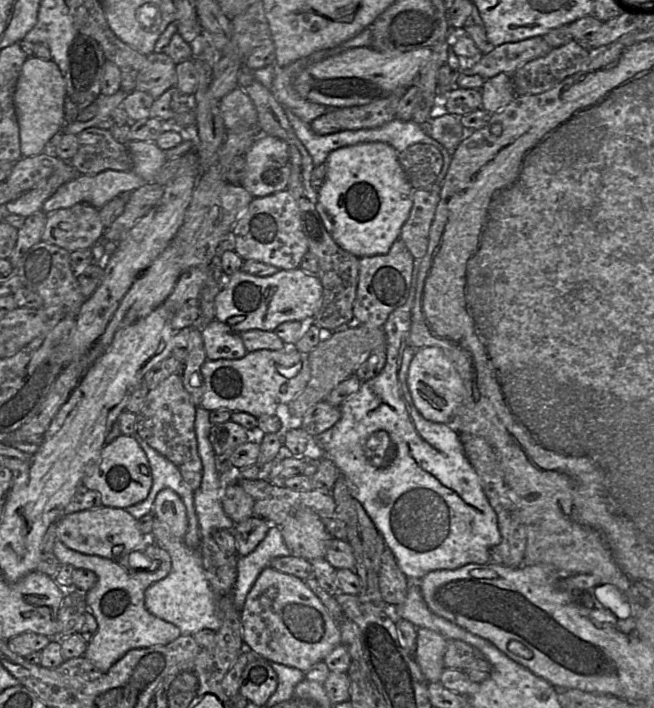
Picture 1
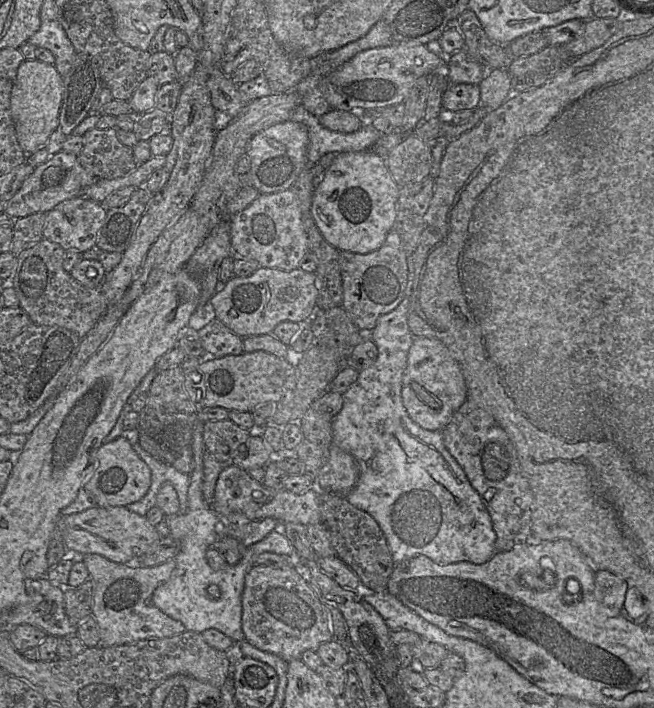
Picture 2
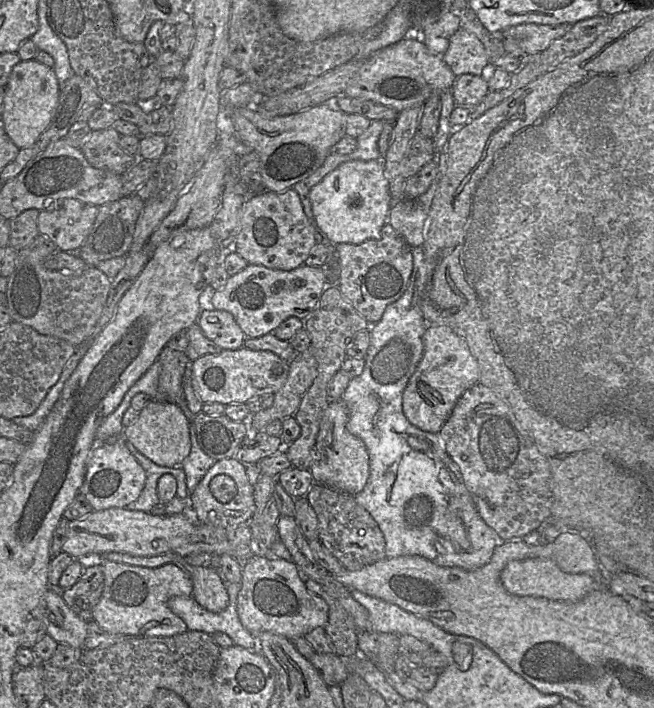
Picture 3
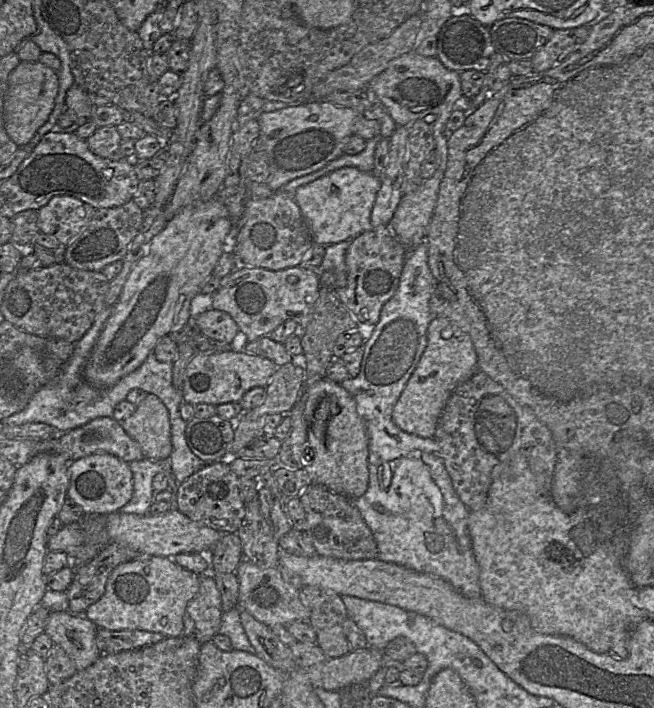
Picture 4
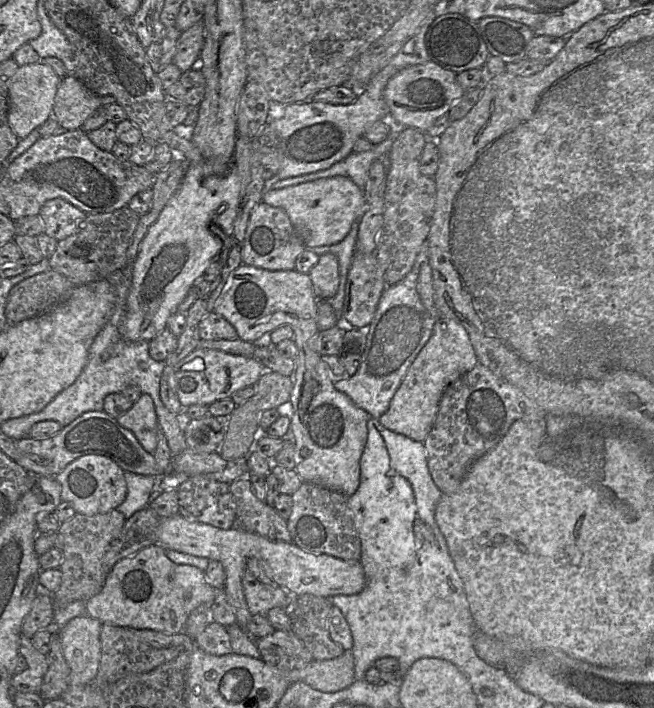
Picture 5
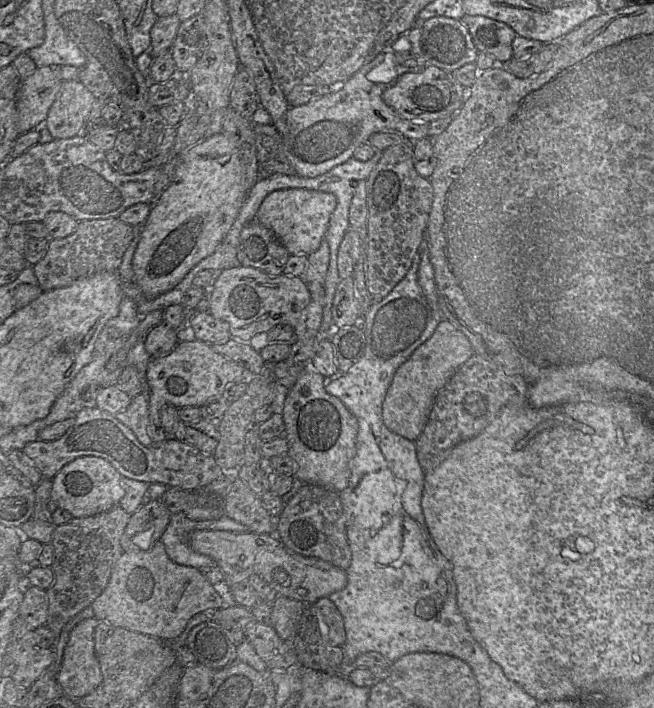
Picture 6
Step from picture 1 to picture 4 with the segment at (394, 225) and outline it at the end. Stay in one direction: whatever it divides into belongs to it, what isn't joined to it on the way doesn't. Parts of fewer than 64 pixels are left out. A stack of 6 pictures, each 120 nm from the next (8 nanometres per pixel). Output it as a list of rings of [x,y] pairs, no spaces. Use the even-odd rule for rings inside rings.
[[[343,167],[299,187],[293,198],[309,227],[313,243],[327,246],[352,240],[373,228],[371,213],[380,187],[381,179],[372,172]]]

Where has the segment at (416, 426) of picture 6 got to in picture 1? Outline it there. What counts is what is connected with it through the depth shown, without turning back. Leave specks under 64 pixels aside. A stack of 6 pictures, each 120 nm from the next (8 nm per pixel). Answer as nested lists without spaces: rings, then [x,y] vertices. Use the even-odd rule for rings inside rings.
[[[439,347],[417,349],[409,365],[407,387],[419,413],[428,421],[450,424],[462,401],[464,387],[453,362]]]

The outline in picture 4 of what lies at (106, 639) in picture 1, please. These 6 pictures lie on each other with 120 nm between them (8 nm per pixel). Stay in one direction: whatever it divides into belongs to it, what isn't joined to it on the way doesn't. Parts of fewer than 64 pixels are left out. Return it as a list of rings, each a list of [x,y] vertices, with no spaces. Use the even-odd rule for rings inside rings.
[[[137,556],[118,565],[110,574],[103,596],[90,605],[84,615],[100,629],[113,631],[144,630],[177,637],[184,632],[184,615],[189,602],[199,591],[199,575],[179,566],[172,558],[161,556]]]

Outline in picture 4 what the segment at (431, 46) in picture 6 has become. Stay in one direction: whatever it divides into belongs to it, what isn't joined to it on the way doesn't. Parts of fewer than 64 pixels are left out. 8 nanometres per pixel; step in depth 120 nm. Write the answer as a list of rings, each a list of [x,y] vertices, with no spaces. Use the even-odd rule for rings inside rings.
[[[470,14],[451,16],[440,29],[437,36],[437,55],[440,62],[450,70],[487,70],[491,58],[496,52],[489,33],[484,26]]]

